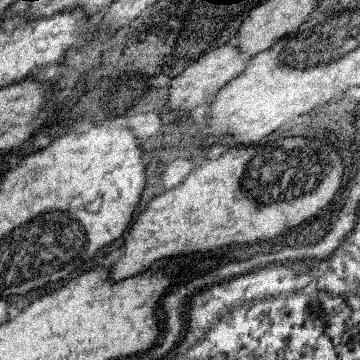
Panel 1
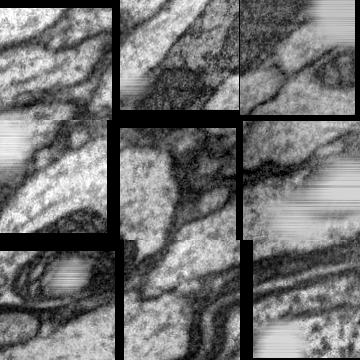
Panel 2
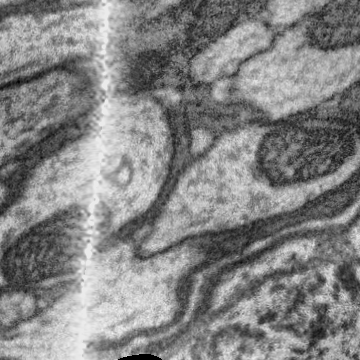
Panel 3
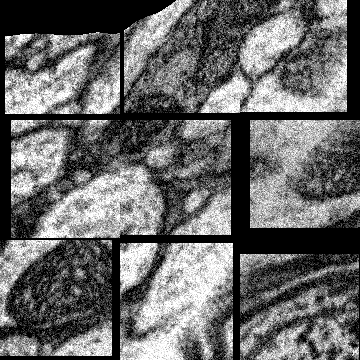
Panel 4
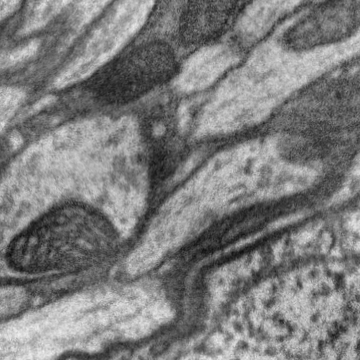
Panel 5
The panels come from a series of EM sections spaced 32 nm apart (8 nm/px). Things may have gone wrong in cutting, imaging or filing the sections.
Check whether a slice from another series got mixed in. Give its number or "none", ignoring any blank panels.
none

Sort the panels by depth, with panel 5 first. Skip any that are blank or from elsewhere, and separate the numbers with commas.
5, 2, 4, 1, 3

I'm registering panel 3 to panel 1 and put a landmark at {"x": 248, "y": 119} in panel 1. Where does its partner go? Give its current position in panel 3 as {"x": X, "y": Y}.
{"x": 264, "y": 99}

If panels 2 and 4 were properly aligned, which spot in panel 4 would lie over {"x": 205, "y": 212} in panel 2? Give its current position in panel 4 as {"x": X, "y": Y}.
{"x": 186, "y": 217}

